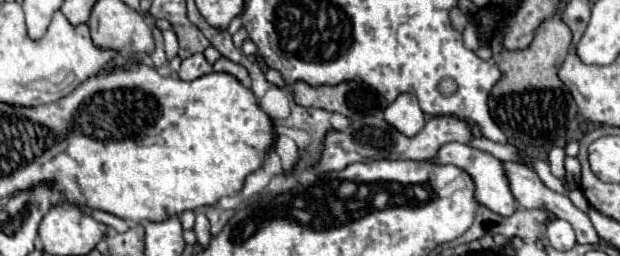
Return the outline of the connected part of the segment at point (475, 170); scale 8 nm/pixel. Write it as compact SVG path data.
M450 143L450 145L442 145L442 149L438 151L438 157L434 157L436 165L456 165L460 167L462 171L466 171L472 179L474 179L474 185L476 185L476 191L474 191L474 197L480 205L488 207L490 211L502 215L502 217L508 217L514 213L514 209L518 207L510 189L508 189L508 179L504 175L504 169L502 169L502 161L498 161L496 157L484 153L484 151L478 151L478 149L472 149L468 145L462 145L462 143Z

